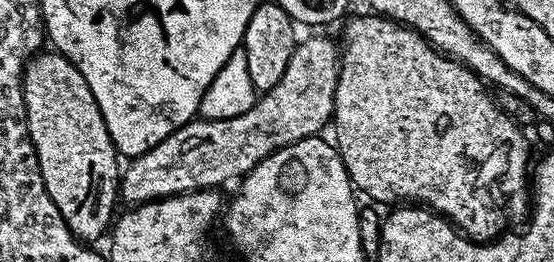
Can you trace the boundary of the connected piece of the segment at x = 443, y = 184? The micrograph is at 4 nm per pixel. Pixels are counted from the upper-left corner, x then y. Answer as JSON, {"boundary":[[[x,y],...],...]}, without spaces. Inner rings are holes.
{"boundary":[[[349,16],[343,22],[343,25],[345,24],[344,45],[342,41],[340,70],[336,80],[334,107],[332,108],[334,126],[336,125],[334,144],[336,150],[340,152],[340,158],[353,186],[361,194],[364,192],[366,196],[373,197],[376,201],[385,201],[388,207],[395,206],[397,203],[419,203],[421,206],[431,209],[433,213],[451,221],[461,233],[469,238],[495,239],[501,236],[509,228],[508,221],[515,219],[516,213],[526,212],[525,214],[527,214],[530,209],[530,161],[528,165],[528,145],[524,142],[523,135],[520,134],[523,132],[519,128],[513,127],[509,117],[497,107],[493,94],[486,88],[485,82],[470,72],[466,66],[439,53],[422,34],[415,33],[407,25],[399,25],[397,21],[391,21],[388,17],[367,16],[352,18]]]}

